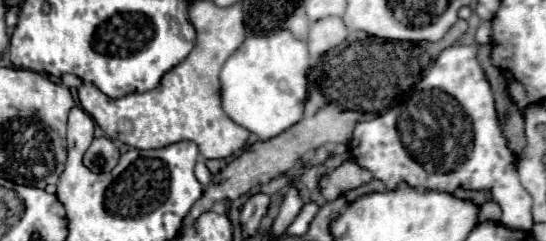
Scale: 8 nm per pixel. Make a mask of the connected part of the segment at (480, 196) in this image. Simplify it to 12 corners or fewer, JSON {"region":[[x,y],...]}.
{"region":[[458,189],[456,197],[464,197],[480,207],[486,201],[484,191]]}

